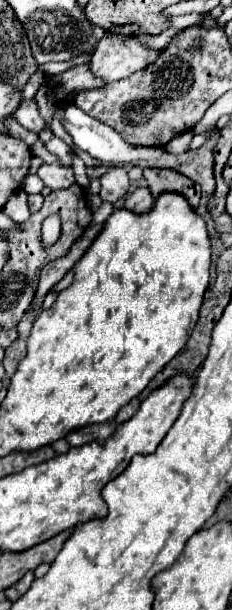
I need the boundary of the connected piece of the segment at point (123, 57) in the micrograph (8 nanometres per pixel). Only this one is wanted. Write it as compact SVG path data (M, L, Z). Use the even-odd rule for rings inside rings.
M105 34L99 42L95 56L91 58L91 70L99 78L115 82L143 68L149 68L151 64L155 64L157 56L159 50L141 44L137 38Z

